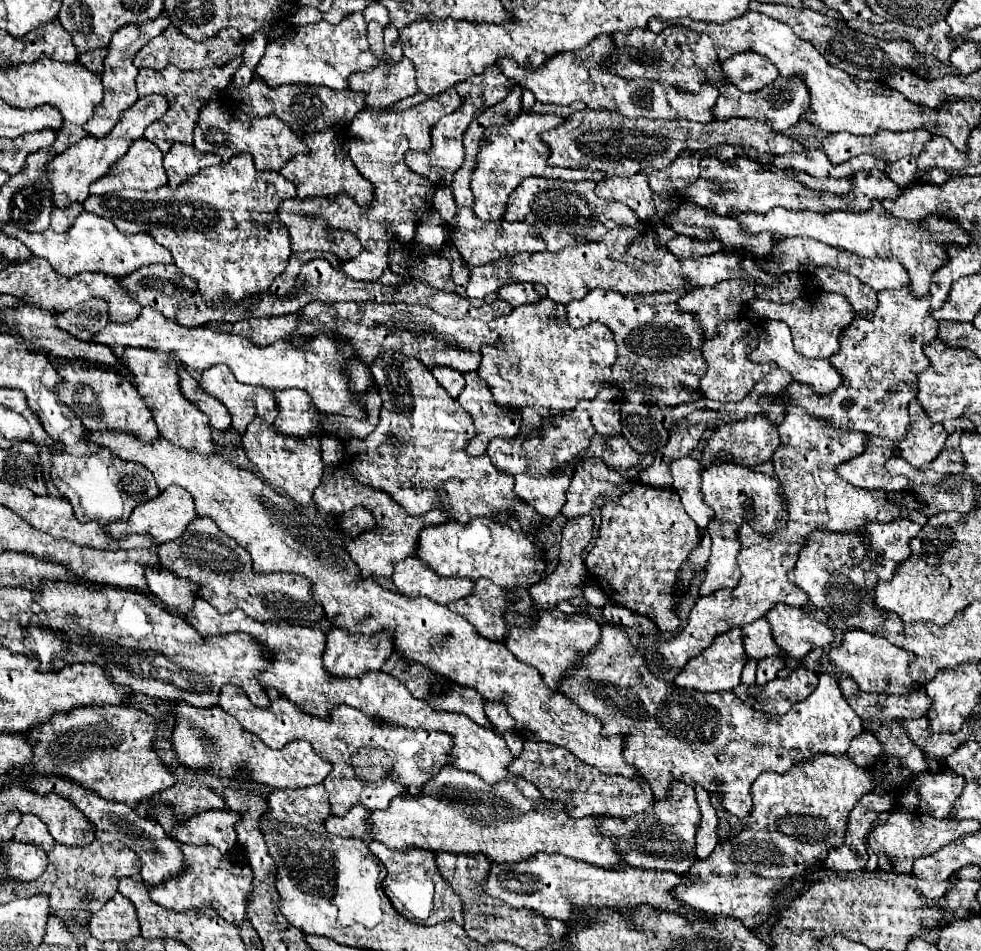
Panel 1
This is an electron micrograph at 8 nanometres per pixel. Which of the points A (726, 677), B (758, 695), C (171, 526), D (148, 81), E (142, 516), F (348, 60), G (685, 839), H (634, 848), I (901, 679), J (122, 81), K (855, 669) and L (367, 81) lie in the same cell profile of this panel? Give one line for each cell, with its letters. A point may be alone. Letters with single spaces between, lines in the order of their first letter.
A
B
C E
D
F
G H
I K
J
L

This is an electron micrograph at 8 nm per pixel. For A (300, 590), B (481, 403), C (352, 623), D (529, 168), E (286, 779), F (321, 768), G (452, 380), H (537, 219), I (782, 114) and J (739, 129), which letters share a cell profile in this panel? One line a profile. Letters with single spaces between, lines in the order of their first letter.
A
B
C
D
E F
G
H
I
J

